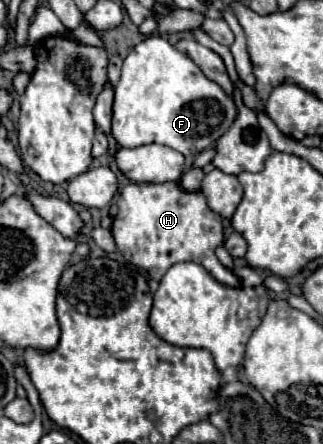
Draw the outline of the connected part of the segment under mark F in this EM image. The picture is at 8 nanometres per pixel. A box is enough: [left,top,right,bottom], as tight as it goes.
[112,35,236,157]

